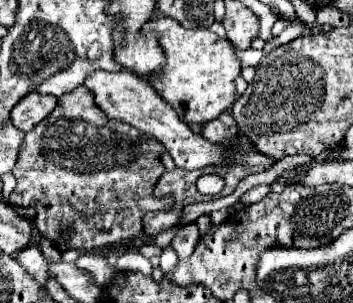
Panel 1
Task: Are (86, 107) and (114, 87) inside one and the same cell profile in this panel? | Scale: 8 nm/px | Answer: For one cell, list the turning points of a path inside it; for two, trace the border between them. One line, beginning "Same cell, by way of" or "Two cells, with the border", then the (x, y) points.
Two cells, with the border (84, 85), (90, 92), (94, 93), (96, 104), (111, 119), (126, 122), (126, 124), (137, 128), (145, 135), (159, 140), (165, 149)

